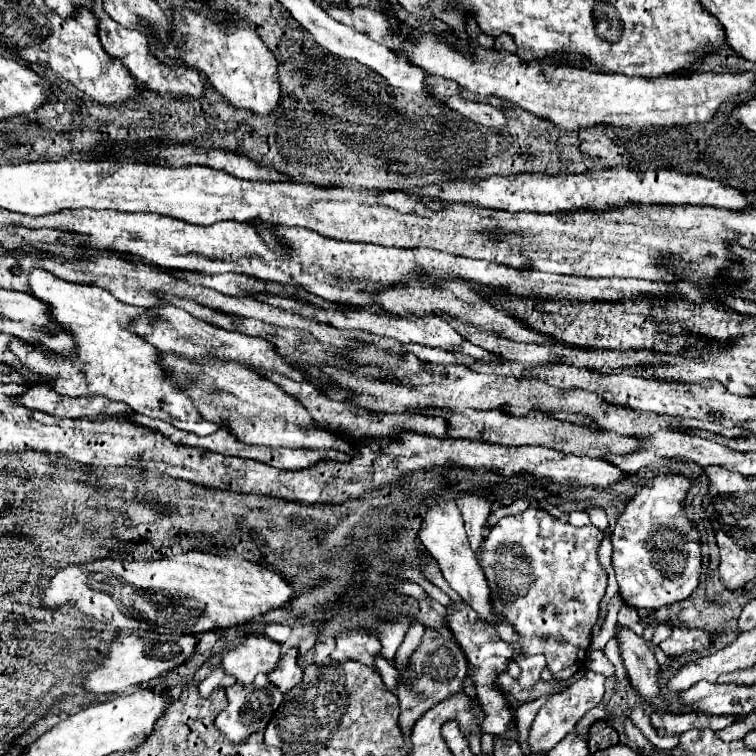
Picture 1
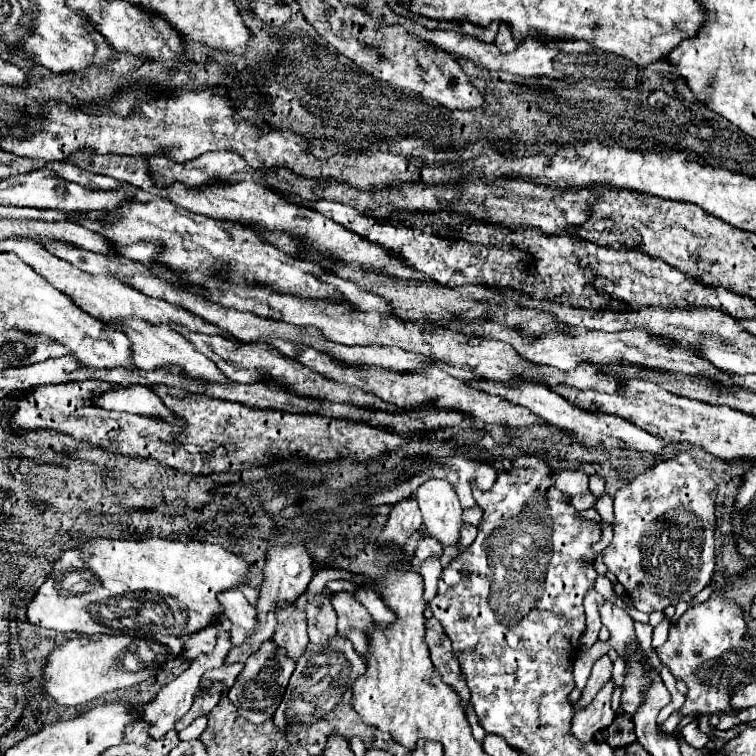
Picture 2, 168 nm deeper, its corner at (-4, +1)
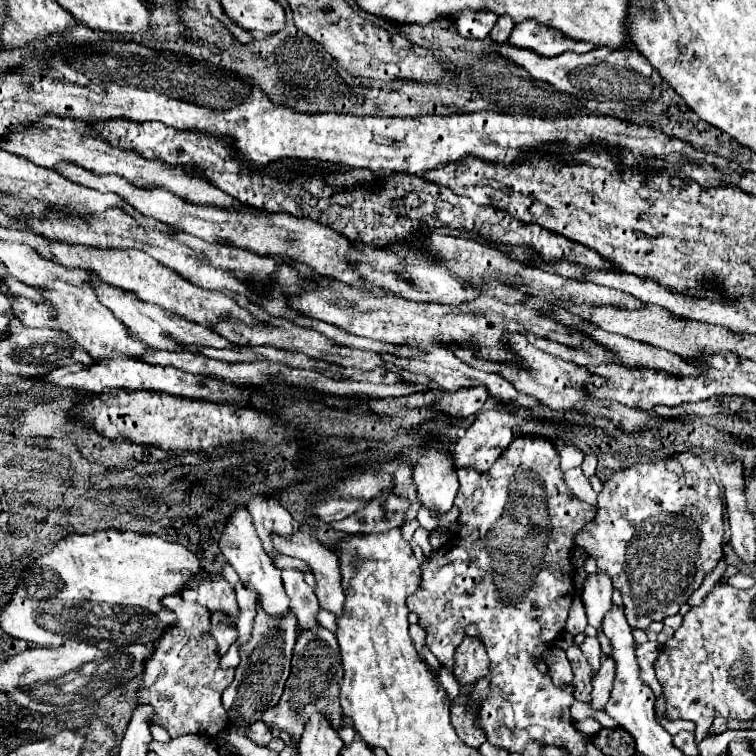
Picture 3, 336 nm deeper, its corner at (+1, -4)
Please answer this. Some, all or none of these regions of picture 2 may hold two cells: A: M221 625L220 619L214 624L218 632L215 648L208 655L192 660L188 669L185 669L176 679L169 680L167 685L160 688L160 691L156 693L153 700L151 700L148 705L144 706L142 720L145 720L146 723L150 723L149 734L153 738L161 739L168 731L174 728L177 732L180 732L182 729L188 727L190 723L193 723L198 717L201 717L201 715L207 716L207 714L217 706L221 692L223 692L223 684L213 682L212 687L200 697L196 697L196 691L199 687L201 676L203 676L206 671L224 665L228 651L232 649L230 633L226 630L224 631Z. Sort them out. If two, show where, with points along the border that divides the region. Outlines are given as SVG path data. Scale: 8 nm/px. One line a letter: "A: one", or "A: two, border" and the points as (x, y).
A: two, border (196, 697), (186, 712), (174, 727)

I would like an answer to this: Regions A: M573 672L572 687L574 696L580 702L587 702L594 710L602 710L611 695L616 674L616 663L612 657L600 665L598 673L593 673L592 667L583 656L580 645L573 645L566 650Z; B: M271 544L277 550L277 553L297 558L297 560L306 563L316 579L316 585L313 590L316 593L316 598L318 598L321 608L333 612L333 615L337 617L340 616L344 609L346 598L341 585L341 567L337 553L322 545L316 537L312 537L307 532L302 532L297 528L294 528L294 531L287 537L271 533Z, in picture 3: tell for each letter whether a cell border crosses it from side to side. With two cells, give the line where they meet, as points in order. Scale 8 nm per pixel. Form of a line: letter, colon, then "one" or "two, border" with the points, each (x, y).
A: two, border (594, 674), (591, 681), (592, 689), (589, 702)
B: one

